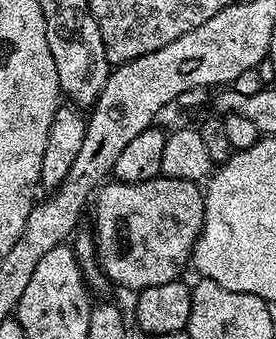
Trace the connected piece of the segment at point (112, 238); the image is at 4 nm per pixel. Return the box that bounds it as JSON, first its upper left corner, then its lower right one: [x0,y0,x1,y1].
[94,175,204,293]

